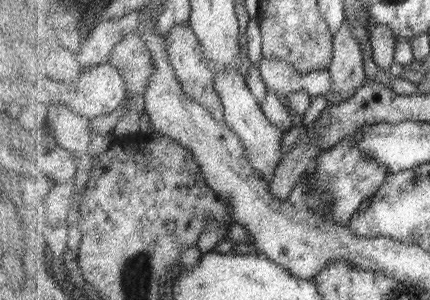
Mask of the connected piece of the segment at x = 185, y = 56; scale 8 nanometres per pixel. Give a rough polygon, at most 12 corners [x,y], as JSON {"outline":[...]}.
{"outline":[[189,24],[166,34],[168,56],[187,95],[224,120],[215,72]]}

